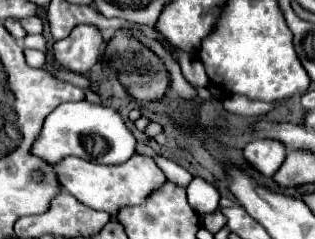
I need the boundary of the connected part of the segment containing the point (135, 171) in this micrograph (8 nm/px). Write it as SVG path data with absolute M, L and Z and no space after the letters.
M133 154L133 158L129 158L119 166L101 166L87 162L83 158L63 158L63 162L51 164L51 168L55 170L55 176L59 178L63 190L71 192L85 206L93 210L105 210L111 216L115 216L121 206L141 204L151 190L161 186L163 180L167 180L151 158L139 154Z

